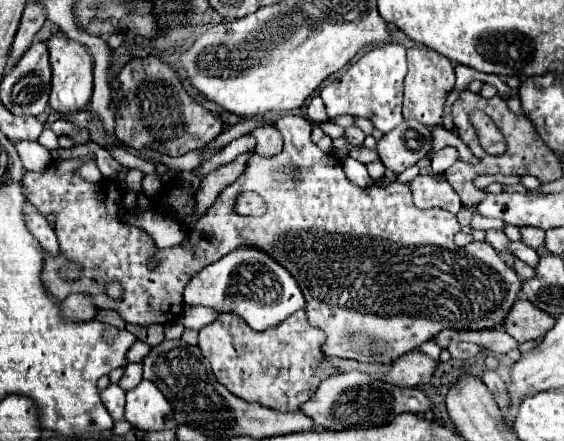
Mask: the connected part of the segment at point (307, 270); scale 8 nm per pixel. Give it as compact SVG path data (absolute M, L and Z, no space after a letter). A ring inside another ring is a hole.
M285 115L285 117L281 117L281 119L275 121L275 127L277 127L277 129L281 131L281 135L283 135L283 149L281 149L281 153L277 153L277 155L273 155L273 157L263 157L263 155L259 155L259 153L255 153L255 151L249 151L247 167L245 167L245 171L241 173L241 177L239 177L233 185L225 187L225 189L219 193L219 197L217 197L217 201L213 203L213 207L211 207L199 221L195 221L193 215L191 215L191 213L193 213L193 207L195 207L195 199L185 199L185 195L181 195L181 187L177 187L177 179L163 185L163 189L161 189L161 193L159 193L159 197L157 197L157 201L155 201L157 205L163 205L163 207L167 207L169 211L171 211L171 209L173 209L173 211L181 211L181 203L189 203L189 215L185 215L185 221L183 221L185 231L187 231L185 245L181 245L181 247L171 247L171 249L157 249L155 243L153 243L153 239L149 239L149 235L145 235L145 231L139 231L137 227L125 227L125 223L117 223L121 211L125 211L123 201L121 201L121 199L123 199L123 193L121 193L117 181L103 179L103 181L99 181L99 183L87 183L87 181L83 181L81 177L73 175L73 171L75 171L83 161L87 161L91 155L87 155L87 157L79 159L79 161L53 161L53 163L51 163L45 171L41 171L41 173L27 173L27 175L23 177L23 187L25 187L27 199L29 199L43 215L49 215L49 213L55 213L55 215L57 215L55 233L57 233L59 245L61 245L61 253L59 253L57 257L51 257L51 255L45 257L45 287L49 287L49 291L53 291L53 295L61 295L61 299L65 299L65 297L67 297L69 293L73 293L73 291L87 291L87 289L89 289L89 291L95 293L97 307L101 307L101 309L115 309L115 311L121 313L121 317L123 317L125 321L129 321L129 323L133 323L133 325L151 325L151 323L167 325L167 323L179 321L179 317L181 317L181 313L183 313L183 285L185 285L205 263L213 263L213 261L225 257L229 251L237 249L241 243L253 243L253 245L257 245L257 247L263 247L263 251L269 251L269 255L273 255L279 263L285 263L285 267L295 275L295 279L297 279L297 283L299 283L299 287L301 287L301 291L303 291L303 295L305 295L305 301L307 301L307 307L305 307L307 319L309 319L309 323L311 323L313 327L319 327L321 331L325 331L325 335L327 335L325 353L331 355L331 357L345 357L345 359L367 361L367 363L391 363L393 359L397 359L397 355L403 355L403 353L407 353L407 351L411 351L411 349L417 349L419 345L423 345L425 341L429 341L437 331L443 331L443 329L483 331L483 329L497 329L497 327L501 327L501 323L505 321L505 315L511 311L511 307L513 307L515 301L517 301L517 293L521 291L521 279L519 279L519 275L501 259L501 255L499 255L489 243L485 243L485 241L473 241L473 243L469 243L469 245L465 245L465 247L457 247L457 245L453 243L455 233L459 233L457 215L453 215L453 213L449 213L449 211L445 211L445 209L437 209L437 207L433 207L433 209L419 209L419 207L415 207L413 201L411 201L411 195L409 195L409 185L405 185L405 183L393 181L393 183L389 183L389 185L369 185L369 187L365 187L365 189L353 185L353 183L345 177L339 159L337 159L335 155L323 153L323 151L311 141L311 123L309 123L307 119L297 117L297 115ZM285 165L297 165L297 167L301 169L303 179L301 179L301 183L297 183L295 187L293 187L293 183L289 183L289 179L287 179L281 171L271 171L271 169L283 169ZM247 191L259 193L259 195L263 197L263 201L265 201L265 205L267 205L267 213L265 213L265 215L261 215L261 217L245 217L245 215L235 213L237 197L239 197L241 193L247 193ZM151 257L157 257L157 261L159 261L155 269L149 267L149 259L151 259ZM69 261L77 261L77 263L79 263L79 267L81 267L81 277L79 277L79 281L65 281L65 279L61 277L61 269L63 269ZM111 281L117 281L117 283L123 285L123 297L121 297L121 299L111 299L111 297L105 293L105 287L107 287Z

